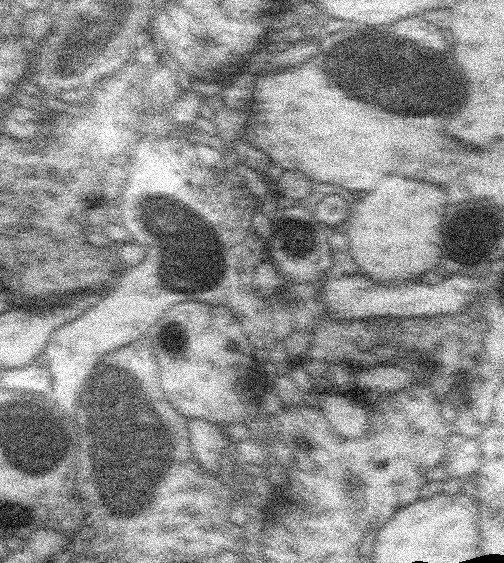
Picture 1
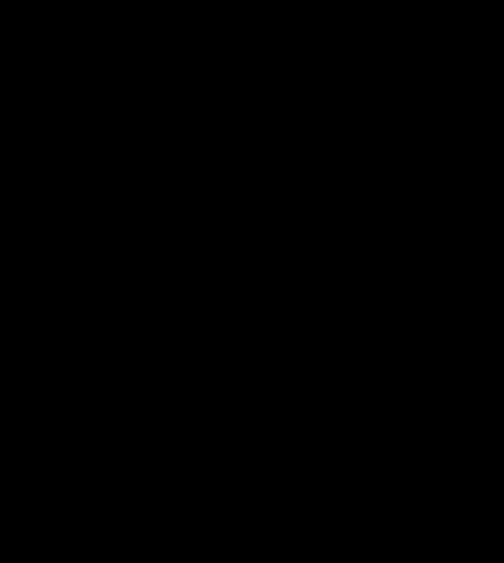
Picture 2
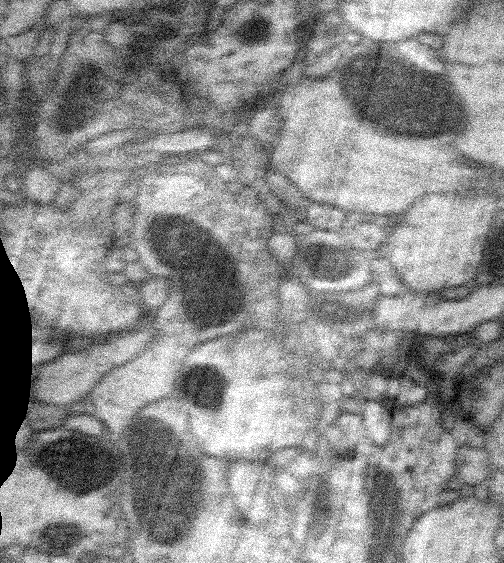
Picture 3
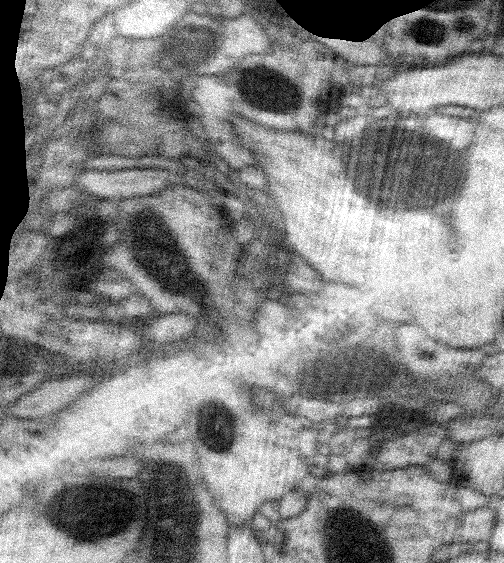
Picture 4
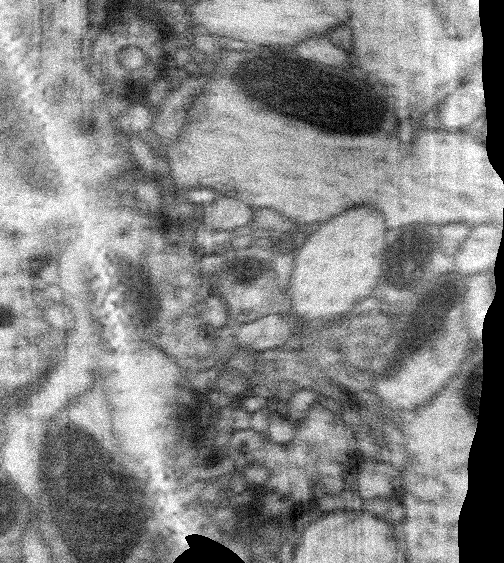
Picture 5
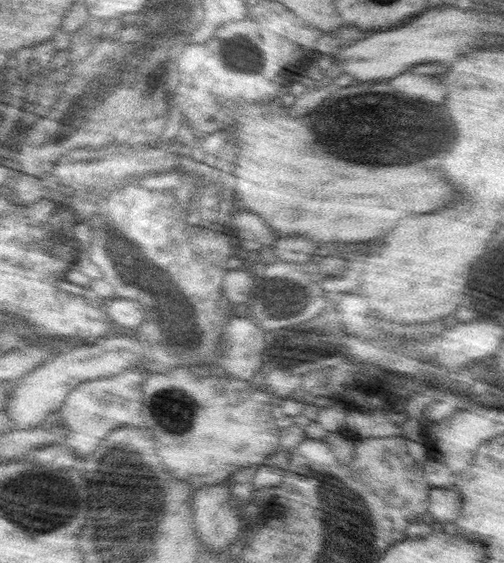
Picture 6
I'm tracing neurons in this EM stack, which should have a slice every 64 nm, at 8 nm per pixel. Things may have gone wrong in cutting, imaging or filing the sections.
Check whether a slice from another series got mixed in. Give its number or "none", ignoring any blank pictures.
none

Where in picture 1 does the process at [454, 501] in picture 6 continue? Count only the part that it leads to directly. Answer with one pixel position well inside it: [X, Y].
[463, 459]

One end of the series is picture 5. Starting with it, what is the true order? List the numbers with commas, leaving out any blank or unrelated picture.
5, 1, 3, 6, 4

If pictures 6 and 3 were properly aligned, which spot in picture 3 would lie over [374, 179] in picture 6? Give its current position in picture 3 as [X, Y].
[393, 151]

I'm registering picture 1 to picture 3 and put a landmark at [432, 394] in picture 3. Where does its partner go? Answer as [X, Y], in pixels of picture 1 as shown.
[424, 377]

